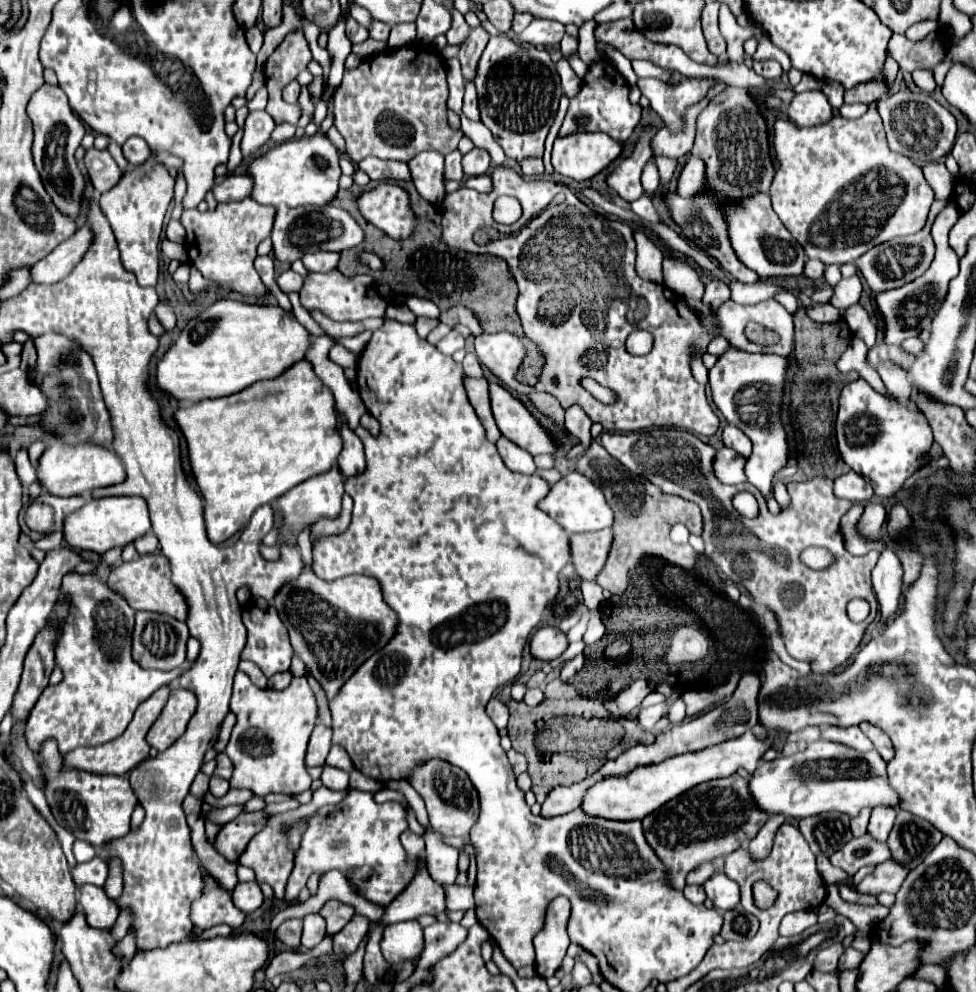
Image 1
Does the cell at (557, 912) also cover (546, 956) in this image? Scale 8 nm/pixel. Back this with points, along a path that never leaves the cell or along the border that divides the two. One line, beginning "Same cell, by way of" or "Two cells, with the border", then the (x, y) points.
Same cell, by way of (560, 934)

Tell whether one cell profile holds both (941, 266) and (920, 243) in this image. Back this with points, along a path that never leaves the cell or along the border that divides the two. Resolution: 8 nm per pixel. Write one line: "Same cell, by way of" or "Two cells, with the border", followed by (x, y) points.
Two cells, with the border (889, 290), (896, 290), (914, 282), (929, 269), (935, 255), (935, 243), (931, 238), (930, 229), (937, 214), (948, 204), (948, 201)

